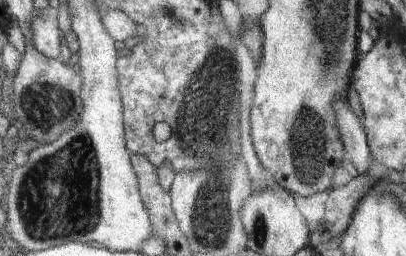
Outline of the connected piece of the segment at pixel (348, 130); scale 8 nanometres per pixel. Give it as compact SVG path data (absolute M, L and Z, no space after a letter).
M335 100L334 109L345 141L347 158L344 160L349 160L359 174L367 173L370 150L362 124L359 123L351 106L347 106L345 102Z

